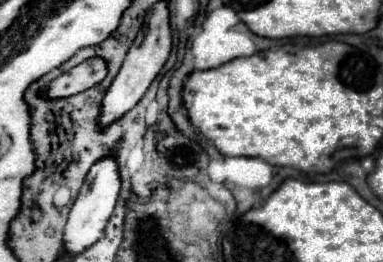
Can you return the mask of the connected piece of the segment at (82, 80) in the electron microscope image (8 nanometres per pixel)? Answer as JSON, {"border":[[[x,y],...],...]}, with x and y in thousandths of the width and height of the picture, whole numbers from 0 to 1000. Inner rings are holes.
{"border":[[[245,218],[146,294],[104,363],[115,363],[115,378],[188,370],[256,324],[272,294],[277,294],[277,233]]]}

